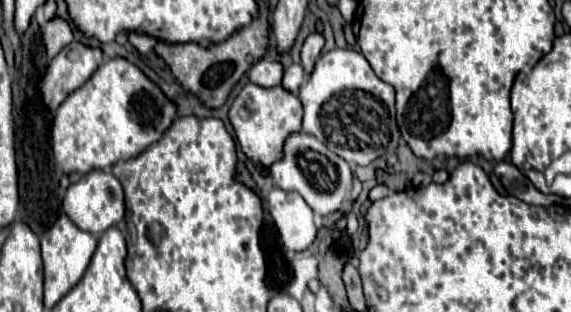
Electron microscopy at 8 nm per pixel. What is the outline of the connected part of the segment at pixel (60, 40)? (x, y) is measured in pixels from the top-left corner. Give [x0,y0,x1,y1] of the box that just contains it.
[45,16,73,58]

